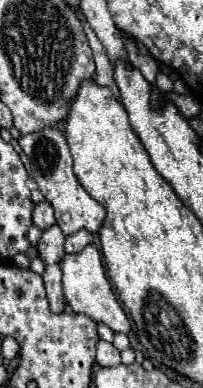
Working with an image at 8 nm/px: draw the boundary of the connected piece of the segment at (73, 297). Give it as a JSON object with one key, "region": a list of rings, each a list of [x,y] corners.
{"region":[[[88,245],[82,253],[76,255],[64,255],[62,259],[62,283],[64,283],[64,299],[66,303],[72,307],[74,313],[84,313],[88,317],[92,317],[96,323],[104,323],[108,325],[114,333],[130,333],[130,319],[126,317],[122,305],[118,303],[112,285],[106,277],[102,259],[100,259],[100,251],[96,249],[96,245]]]}

